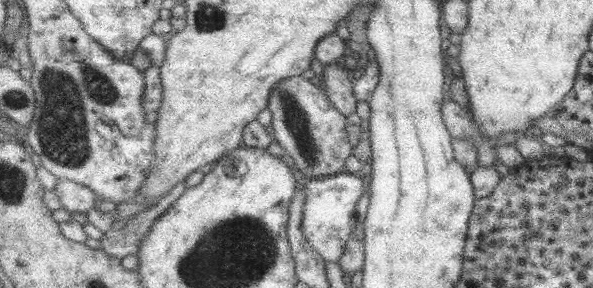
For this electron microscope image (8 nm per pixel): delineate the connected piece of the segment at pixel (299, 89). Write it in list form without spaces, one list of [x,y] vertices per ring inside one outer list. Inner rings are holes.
[[[298,76],[280,81],[270,97],[269,109],[273,112],[273,129],[276,141],[285,148],[296,170],[307,178],[306,184],[312,179],[346,172],[349,158],[355,154],[355,144],[349,135],[348,117],[333,103],[324,85],[316,86],[314,82]]]

